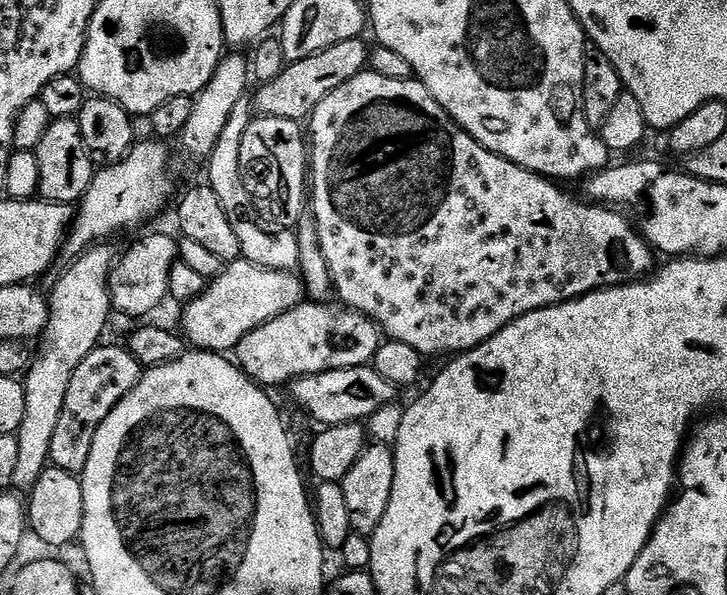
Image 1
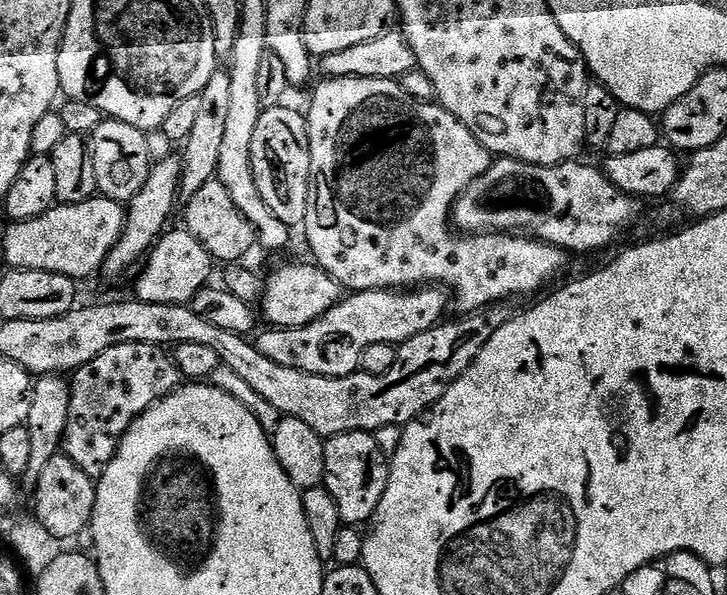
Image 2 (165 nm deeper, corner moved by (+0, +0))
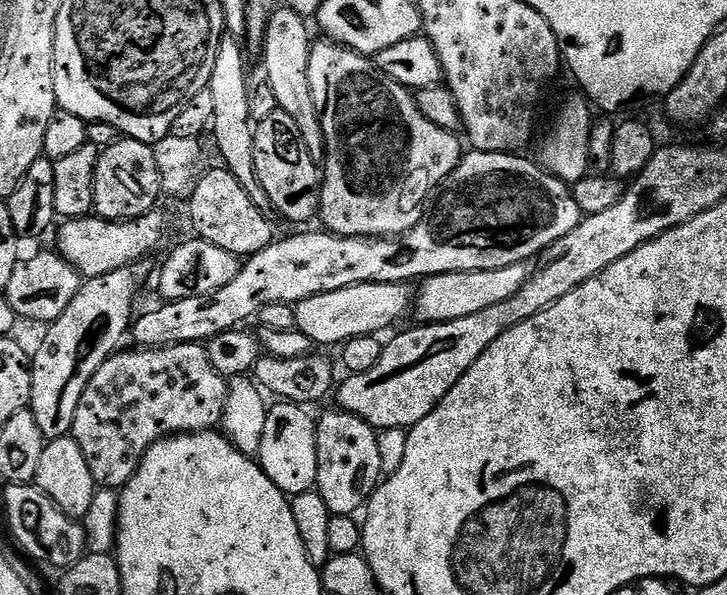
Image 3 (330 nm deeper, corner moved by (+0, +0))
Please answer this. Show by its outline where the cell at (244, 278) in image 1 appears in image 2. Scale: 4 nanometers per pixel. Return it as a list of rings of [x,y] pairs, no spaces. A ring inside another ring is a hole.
[[[314,262],[308,264],[284,264],[272,273],[267,273],[258,308],[274,328],[297,328],[317,320],[326,310],[330,310],[342,299],[340,285]]]

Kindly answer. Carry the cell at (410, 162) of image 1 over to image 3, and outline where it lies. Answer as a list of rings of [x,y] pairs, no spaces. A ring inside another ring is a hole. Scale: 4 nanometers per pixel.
[[[327,38],[317,39],[310,54],[308,77],[326,138],[319,223],[324,223],[321,225],[333,236],[397,236],[410,230],[419,222],[432,193],[460,165],[461,137],[442,130],[442,126],[434,126],[430,118],[422,118],[416,97],[409,89],[386,78],[369,57],[343,44],[333,44]]]

